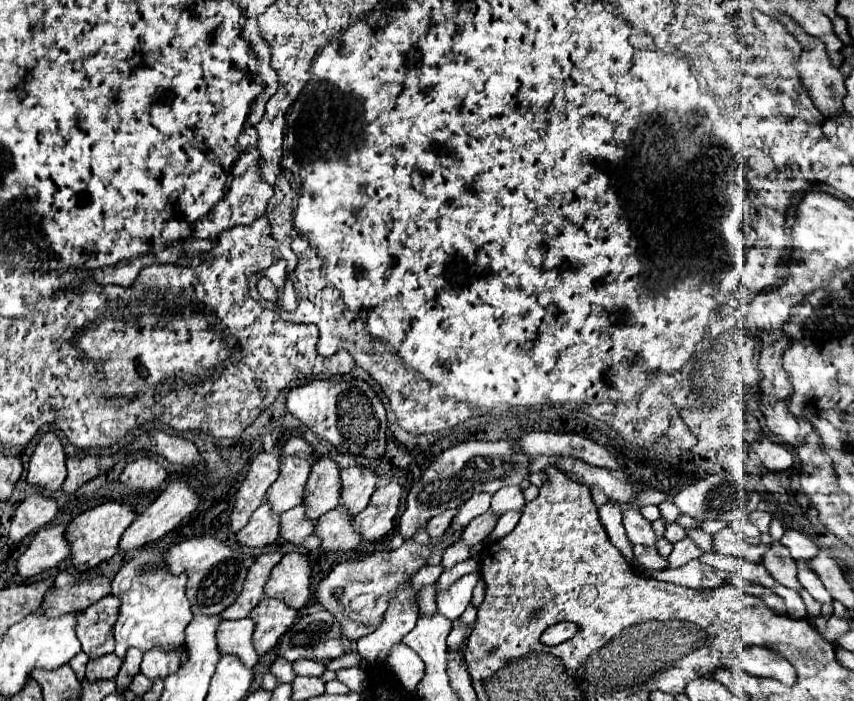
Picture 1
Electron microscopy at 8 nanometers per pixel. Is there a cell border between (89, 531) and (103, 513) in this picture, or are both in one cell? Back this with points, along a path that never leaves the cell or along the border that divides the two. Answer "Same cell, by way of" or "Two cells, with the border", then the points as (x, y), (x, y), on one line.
Same cell, by way of (93, 521)

